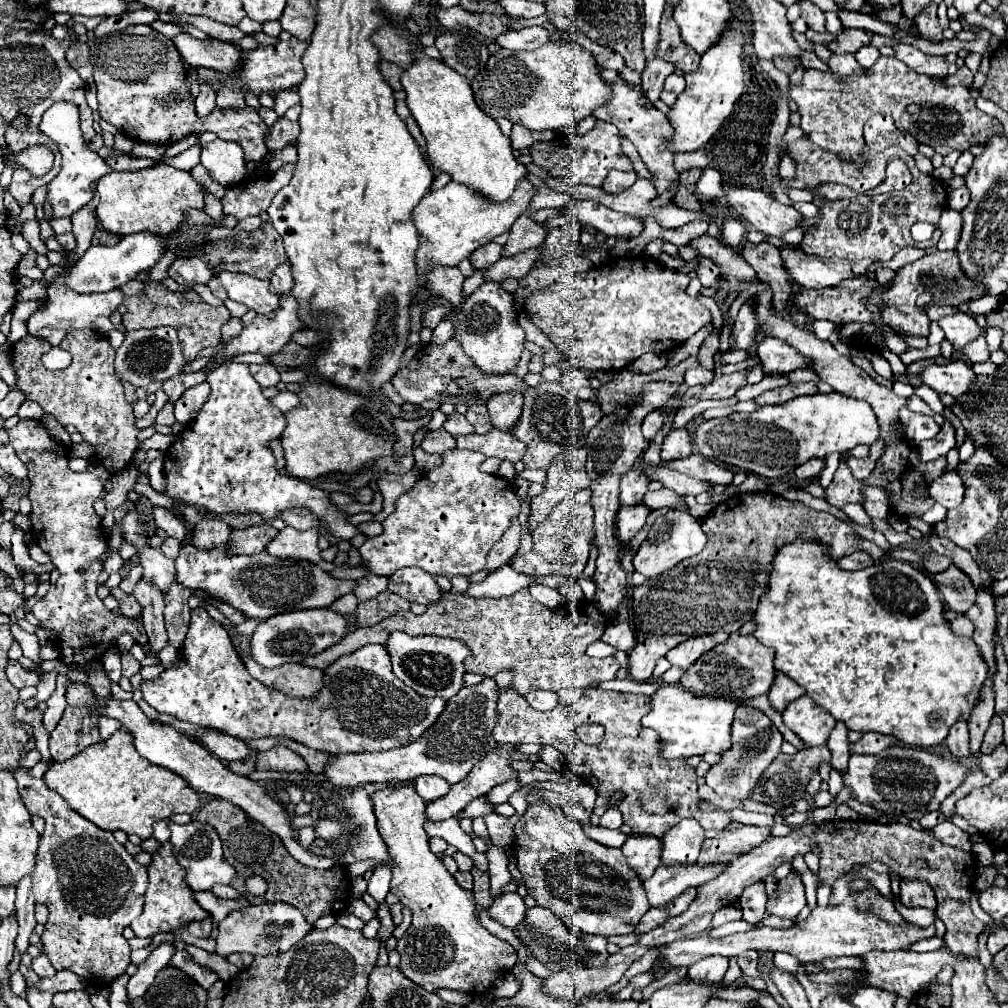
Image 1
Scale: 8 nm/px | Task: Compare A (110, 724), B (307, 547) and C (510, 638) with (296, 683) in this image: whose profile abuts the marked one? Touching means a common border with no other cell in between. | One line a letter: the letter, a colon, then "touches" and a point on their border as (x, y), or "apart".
A: apart
B: apart
C: touches (311, 667)

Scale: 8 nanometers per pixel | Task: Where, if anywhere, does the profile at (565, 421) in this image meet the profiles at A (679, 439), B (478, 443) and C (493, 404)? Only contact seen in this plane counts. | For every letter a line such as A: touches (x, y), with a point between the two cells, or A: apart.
A: apart
B: touches (521, 441)
C: touches (520, 414)

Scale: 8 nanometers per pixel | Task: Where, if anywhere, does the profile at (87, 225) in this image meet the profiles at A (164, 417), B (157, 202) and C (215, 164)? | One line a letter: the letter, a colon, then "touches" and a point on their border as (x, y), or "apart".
A: apart
B: touches (99, 200)
C: apart

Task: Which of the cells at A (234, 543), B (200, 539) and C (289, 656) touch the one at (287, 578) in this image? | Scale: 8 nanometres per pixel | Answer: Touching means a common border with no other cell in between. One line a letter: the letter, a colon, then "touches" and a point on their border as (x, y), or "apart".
A: touches (241, 554)
B: touches (208, 549)
C: touches (294, 610)

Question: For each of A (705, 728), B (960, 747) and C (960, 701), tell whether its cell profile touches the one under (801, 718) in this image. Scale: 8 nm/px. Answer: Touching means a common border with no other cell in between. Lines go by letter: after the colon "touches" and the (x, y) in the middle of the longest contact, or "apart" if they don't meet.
A: apart
B: apart
C: touches (821, 707)

